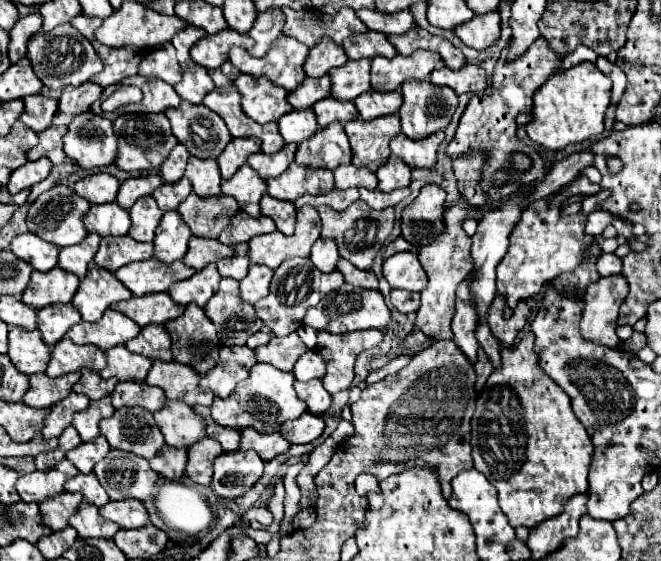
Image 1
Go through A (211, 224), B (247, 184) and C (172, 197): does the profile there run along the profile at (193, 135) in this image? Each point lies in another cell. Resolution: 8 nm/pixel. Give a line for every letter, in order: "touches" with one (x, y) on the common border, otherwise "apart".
A: apart
B: apart
C: apart

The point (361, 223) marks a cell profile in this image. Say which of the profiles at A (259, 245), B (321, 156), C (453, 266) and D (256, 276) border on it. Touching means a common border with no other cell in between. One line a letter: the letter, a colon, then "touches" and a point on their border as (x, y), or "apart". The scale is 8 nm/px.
A: touches (320, 221)
B: apart
C: apart
D: apart

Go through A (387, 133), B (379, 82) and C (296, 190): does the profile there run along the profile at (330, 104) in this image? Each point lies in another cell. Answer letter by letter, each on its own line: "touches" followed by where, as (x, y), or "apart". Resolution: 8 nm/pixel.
A: touches (351, 120)
B: apart
C: apart

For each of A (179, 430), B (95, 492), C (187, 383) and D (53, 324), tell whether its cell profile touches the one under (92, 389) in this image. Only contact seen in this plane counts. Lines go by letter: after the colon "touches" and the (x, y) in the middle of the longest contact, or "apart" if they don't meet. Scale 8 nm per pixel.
A: apart
B: apart
C: apart
D: apart

